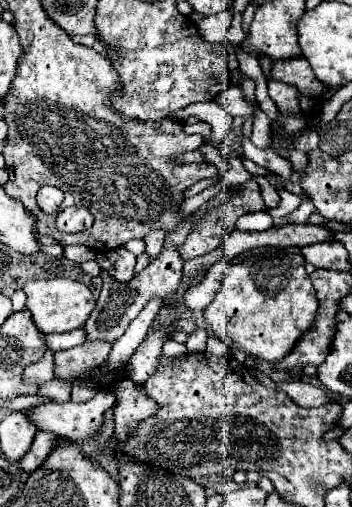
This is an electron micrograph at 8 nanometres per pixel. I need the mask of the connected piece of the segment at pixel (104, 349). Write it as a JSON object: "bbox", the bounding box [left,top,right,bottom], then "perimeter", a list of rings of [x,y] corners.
{"bbox":[54,342,110,382],"perimeter":[[[84,342],[70,350],[54,354],[54,378],[62,382],[76,382],[90,370],[98,368],[110,354],[110,342]]]}

